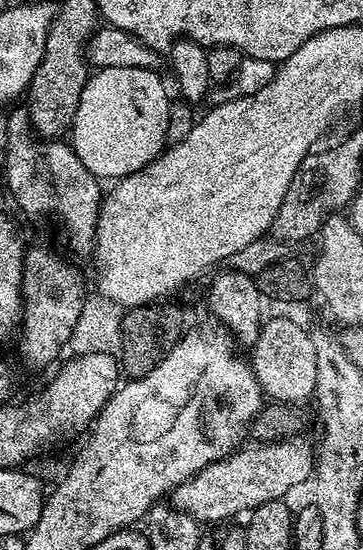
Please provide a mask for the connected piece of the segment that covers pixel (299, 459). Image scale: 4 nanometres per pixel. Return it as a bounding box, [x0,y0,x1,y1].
[169,433,317,525]

